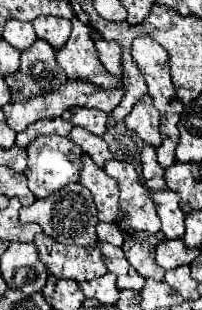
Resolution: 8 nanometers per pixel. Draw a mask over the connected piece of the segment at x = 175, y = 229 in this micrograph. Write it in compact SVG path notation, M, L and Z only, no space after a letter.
M155 191L153 201L157 205L157 213L161 217L161 231L167 239L179 239L185 233L183 225L183 211L179 207L179 195L173 191Z

